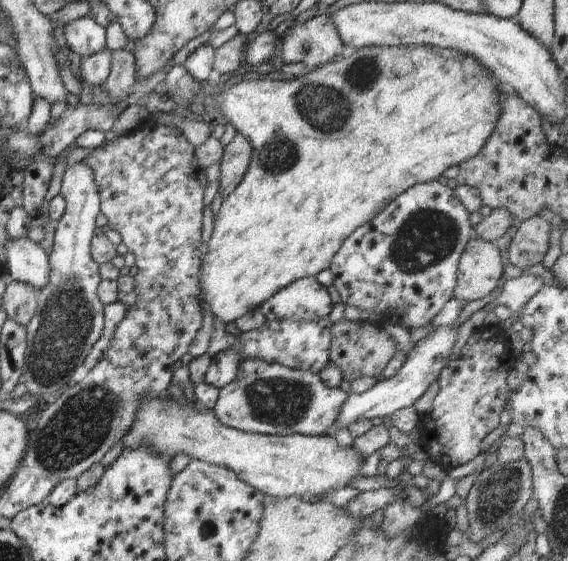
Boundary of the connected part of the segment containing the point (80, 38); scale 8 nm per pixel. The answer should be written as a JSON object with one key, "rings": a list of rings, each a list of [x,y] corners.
{"rings":[[[89,16],[74,19],[64,25],[67,49],[76,56],[92,56],[107,45],[106,29]]]}

